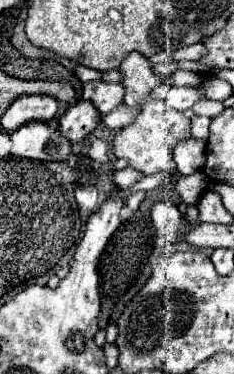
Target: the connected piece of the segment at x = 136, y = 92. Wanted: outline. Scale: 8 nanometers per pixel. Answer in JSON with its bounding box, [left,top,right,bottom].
[118,52,168,106]

